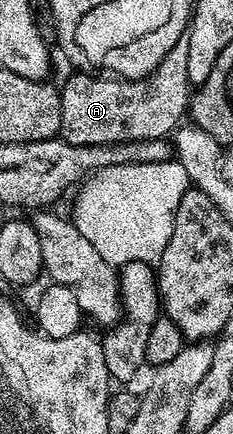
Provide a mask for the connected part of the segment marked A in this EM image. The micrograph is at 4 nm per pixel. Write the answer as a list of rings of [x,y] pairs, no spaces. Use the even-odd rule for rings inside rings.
[[[184,36],[171,47],[155,71],[139,78],[74,73],[60,88],[62,140],[73,146],[110,145],[172,134],[186,116],[191,96],[187,52],[187,36]]]

